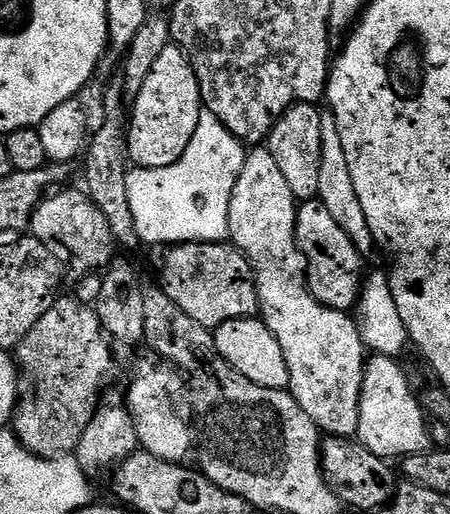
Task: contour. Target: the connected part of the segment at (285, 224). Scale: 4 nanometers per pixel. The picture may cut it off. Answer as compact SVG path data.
M251 149L246 155L246 163L232 192L228 212L229 241L245 254L246 259L250 261L250 267L254 270L260 317L272 332L272 336L280 340L284 360L288 360L290 393L294 395L300 408L308 412L308 416L318 425L323 435L354 438L360 424L361 386L368 351L362 344L358 323L349 313L321 306L312 296L306 281L306 257L298 251L298 241L296 241L297 219L296 199L292 189L288 188L288 181L284 180L279 165L270 155L269 149Z

